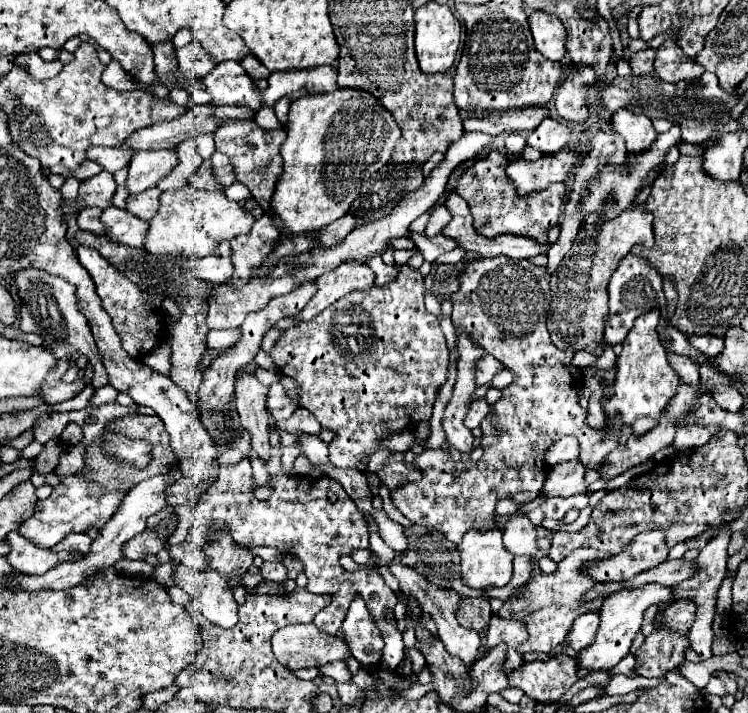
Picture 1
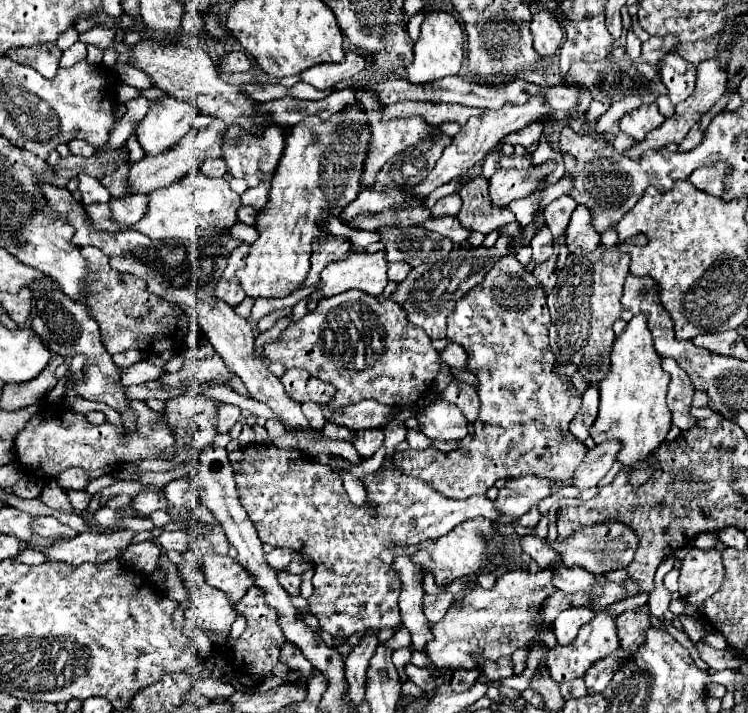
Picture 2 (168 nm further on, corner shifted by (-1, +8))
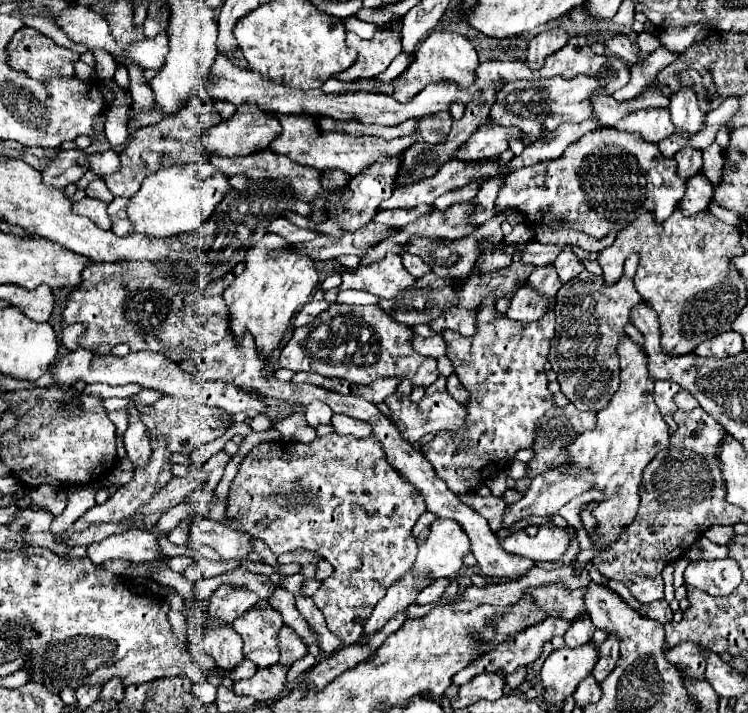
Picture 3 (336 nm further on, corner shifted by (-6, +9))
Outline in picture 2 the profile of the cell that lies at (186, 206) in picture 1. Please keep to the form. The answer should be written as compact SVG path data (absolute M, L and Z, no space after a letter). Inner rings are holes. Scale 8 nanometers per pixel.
M192 169L174 185L148 193L148 211L134 225L134 229L148 235L150 239L196 241L200 237L210 237L218 231L230 229L238 221L238 207L240 195L230 189L226 179L210 179L200 169Z

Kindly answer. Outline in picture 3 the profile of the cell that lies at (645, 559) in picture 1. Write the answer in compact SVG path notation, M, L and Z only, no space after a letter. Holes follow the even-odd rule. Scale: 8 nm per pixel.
M547 522L539 526L539 532L535 536L527 536L523 530L513 532L505 540L501 540L501 546L509 554L525 556L535 562L553 562L559 560L567 546L573 542L577 530L575 528L559 528L553 522Z

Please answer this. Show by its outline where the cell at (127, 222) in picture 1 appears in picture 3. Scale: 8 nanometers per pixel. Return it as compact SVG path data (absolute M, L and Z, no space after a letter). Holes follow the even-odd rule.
M83 198L81 202L73 204L73 212L91 218L101 230L109 230L111 228L111 220L107 214L107 204L95 198Z

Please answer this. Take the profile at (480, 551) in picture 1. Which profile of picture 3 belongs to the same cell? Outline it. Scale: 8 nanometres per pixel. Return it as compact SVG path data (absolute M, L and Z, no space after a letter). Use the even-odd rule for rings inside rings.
M435 520L431 524L429 536L425 540L425 544L419 546L419 554L417 560L413 564L413 570L409 574L405 574L397 584L393 584L393 588L389 588L389 592L385 594L385 600L381 600L381 604L377 604L377 608L373 610L371 618L365 620L365 640L363 644L375 634L379 632L379 628L383 628L395 614L405 612L409 604L415 602L419 590L423 590L425 586L433 584L437 578L457 578L461 574L461 570L465 568L463 558L469 554L469 538L465 536L465 530L461 530L461 526L455 520Z

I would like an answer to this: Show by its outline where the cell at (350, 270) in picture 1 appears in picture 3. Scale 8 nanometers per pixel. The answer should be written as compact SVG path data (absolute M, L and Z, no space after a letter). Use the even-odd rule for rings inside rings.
M391 252L383 260L341 272L341 278L343 284L339 286L339 290L355 288L371 292L379 298L393 298L401 288L407 288L415 282L415 278L403 268L401 256Z

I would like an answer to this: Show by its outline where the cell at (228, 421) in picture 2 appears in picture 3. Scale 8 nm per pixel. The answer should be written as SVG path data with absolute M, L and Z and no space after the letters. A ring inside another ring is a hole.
M161 396L151 406L141 408L143 422L147 424L149 434L163 434L167 438L171 452L193 452L195 448L217 440L227 432L227 422L221 420L221 408L209 408L205 404L193 404L191 398L177 398L177 396Z

